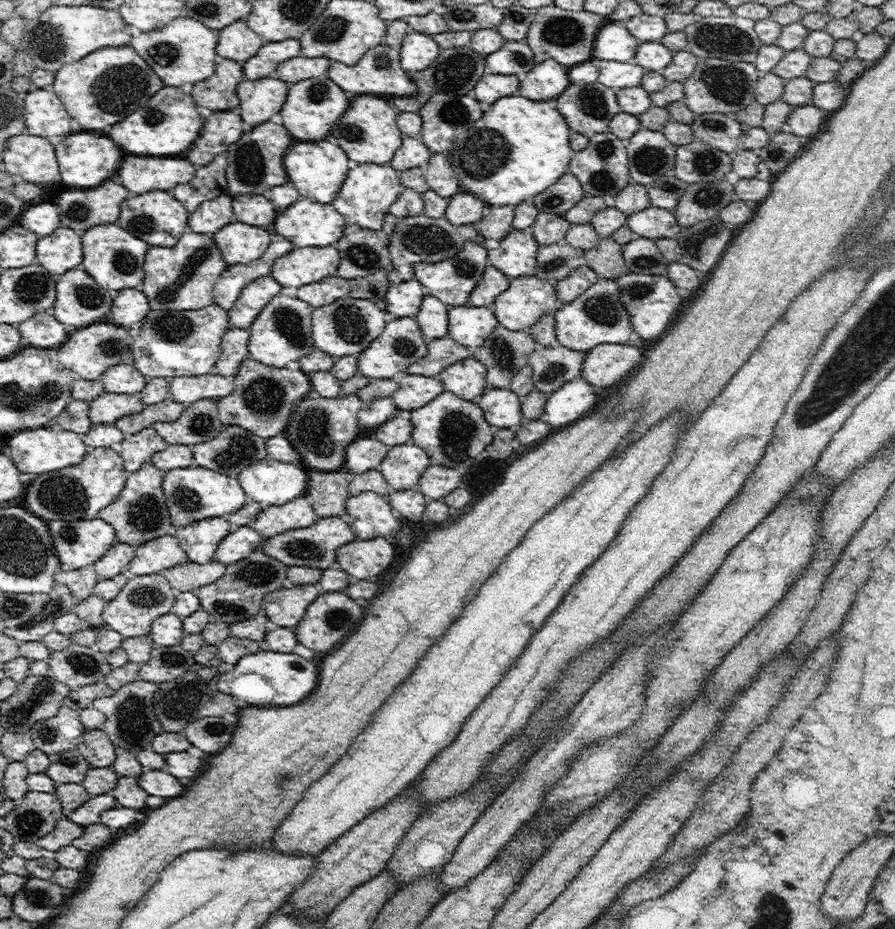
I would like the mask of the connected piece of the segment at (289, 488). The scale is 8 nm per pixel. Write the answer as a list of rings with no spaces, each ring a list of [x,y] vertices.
[[[262,460],[245,468],[239,484],[246,497],[255,500],[262,509],[282,506],[307,495],[308,479],[303,465]]]

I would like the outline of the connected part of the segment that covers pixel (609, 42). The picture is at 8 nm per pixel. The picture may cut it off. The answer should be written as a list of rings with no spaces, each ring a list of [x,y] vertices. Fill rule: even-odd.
[[[613,22],[597,34],[594,44],[594,61],[616,60],[629,63],[634,60],[639,43],[625,24]]]

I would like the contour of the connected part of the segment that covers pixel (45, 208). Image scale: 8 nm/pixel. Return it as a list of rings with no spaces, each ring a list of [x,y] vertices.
[[[56,201],[52,204],[40,202],[38,205],[26,205],[18,223],[35,232],[36,238],[44,238],[61,226],[59,209]]]

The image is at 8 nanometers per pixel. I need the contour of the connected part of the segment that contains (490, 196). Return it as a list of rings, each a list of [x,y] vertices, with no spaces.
[[[515,94],[500,98],[476,124],[458,131],[446,157],[459,184],[478,195],[487,207],[515,208],[520,201],[534,199],[568,172],[575,153],[568,136],[568,124],[548,102],[534,104]]]

